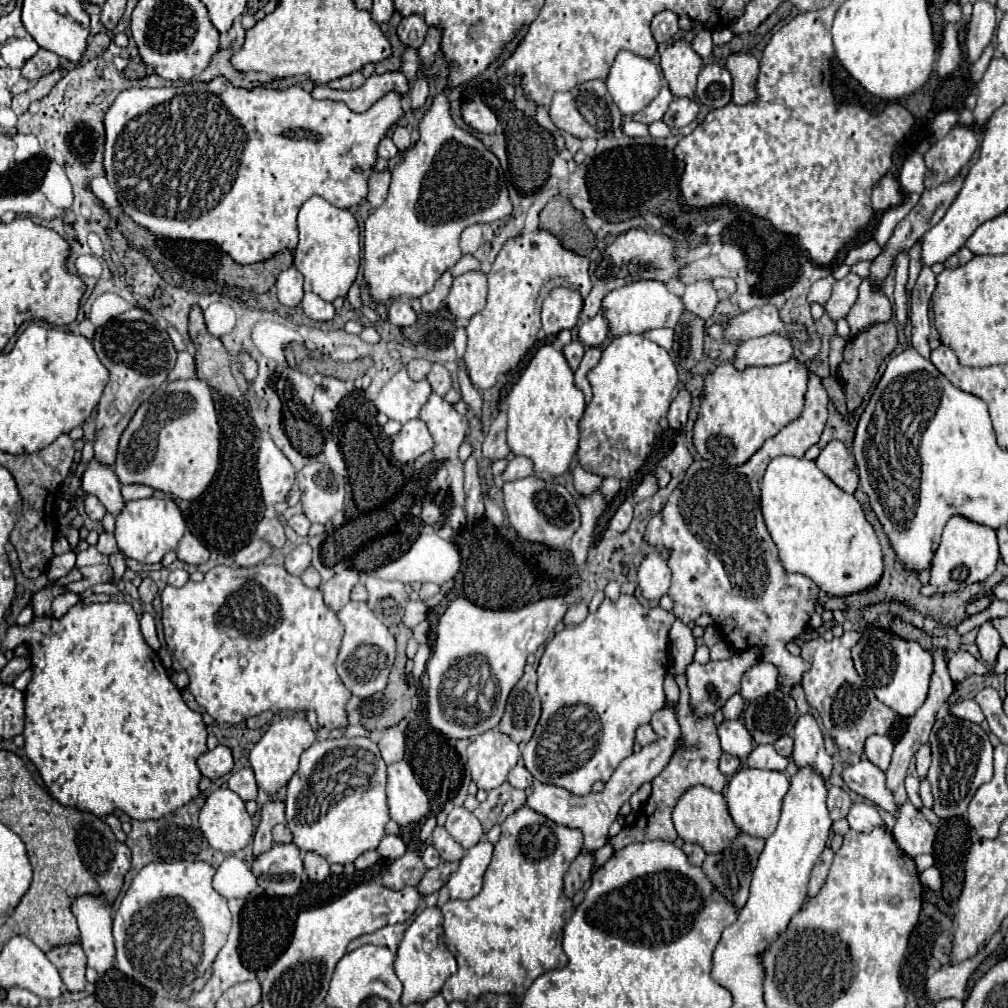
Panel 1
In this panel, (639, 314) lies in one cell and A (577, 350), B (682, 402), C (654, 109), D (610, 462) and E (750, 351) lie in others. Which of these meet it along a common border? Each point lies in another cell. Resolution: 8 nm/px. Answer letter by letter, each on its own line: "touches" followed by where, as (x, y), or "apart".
A: apart
B: apart
C: apart
D: touches (628, 333)
E: apart

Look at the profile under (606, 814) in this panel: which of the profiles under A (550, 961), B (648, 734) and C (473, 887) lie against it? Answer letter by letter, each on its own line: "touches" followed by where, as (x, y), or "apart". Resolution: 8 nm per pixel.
A: touches (558, 824)
B: touches (656, 735)
C: apart

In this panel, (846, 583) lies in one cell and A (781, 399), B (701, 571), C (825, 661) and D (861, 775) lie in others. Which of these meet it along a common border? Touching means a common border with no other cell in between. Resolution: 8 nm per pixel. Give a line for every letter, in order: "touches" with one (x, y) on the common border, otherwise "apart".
A: apart
B: touches (769, 532)
C: apart
D: apart

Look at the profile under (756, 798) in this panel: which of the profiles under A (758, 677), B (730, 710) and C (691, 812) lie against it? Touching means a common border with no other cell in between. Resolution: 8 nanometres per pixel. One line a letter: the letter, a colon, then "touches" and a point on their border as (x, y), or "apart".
A: apart
B: apart
C: touches (729, 812)

